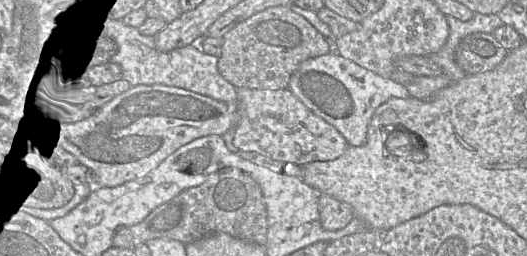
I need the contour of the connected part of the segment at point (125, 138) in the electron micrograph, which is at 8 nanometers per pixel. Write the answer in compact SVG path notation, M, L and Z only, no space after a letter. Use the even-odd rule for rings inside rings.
M138 85L93 109L86 119L75 122L49 120L49 139L69 150L80 163L91 169L96 176L95 187L116 187L138 180L154 170L170 154L181 146L203 136L222 136L237 124L237 103L222 102L187 89L155 85Z

